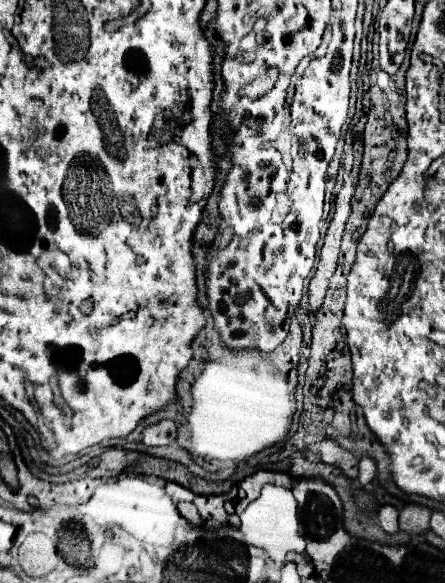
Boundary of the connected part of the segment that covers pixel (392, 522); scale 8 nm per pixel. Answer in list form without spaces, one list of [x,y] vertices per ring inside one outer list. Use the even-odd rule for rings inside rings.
[[[386,504],[386,506],[380,508],[378,520],[380,520],[380,526],[382,526],[388,534],[394,534],[394,532],[398,530],[398,510],[396,510],[392,504]]]

